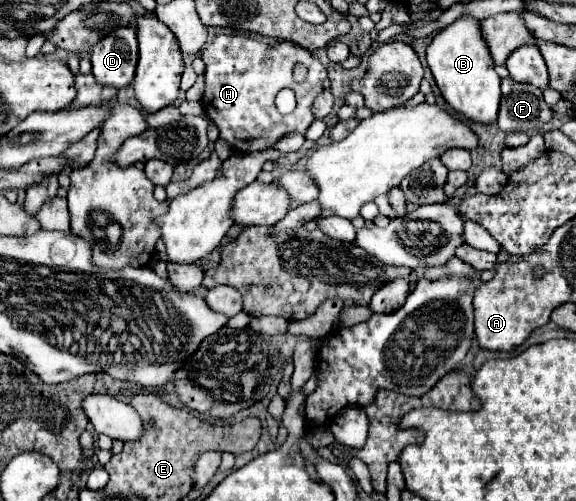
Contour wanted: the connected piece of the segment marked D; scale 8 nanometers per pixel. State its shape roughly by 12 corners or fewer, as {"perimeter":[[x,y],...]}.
{"perimeter":[[136,27],[92,47],[92,75],[124,89],[138,63]]}

